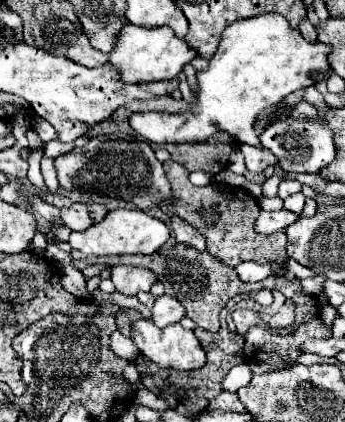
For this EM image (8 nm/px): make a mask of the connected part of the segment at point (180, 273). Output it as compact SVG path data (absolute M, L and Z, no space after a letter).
M177 244L169 250L161 250L161 252L155 252L151 256L139 256L139 254L133 254L133 256L107 256L107 258L101 258L99 260L103 266L117 266L117 264L133 264L133 266L143 266L143 268L149 268L157 274L157 278L163 282L165 286L165 292L169 296L175 296L183 308L185 308L185 314L203 330L209 330L209 332L217 332L219 330L219 312L225 308L225 304L239 296L239 294L247 294L247 292L258 291L261 289L279 290L281 294L285 294L287 298L291 298L296 304L295 308L295 323L290 331L294 331L298 328L299 324L303 322L309 322L313 318L319 316L317 309L317 298L311 297L307 294L303 294L301 290L301 282L299 280L287 280L287 278L281 278L281 276L270 275L266 279L256 283L245 283L239 280L235 268L229 268L225 266L223 262L219 262L217 258L213 258L209 252L197 252L193 250L191 246L187 244Z

